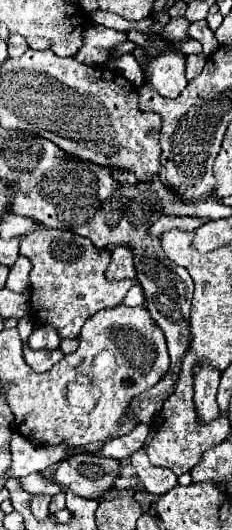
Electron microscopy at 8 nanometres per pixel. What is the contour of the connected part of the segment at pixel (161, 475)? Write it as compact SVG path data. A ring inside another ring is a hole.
M140 448L138 452L134 452L130 456L130 462L142 482L142 486L150 492L150 494L164 494L168 492L170 488L174 488L178 484L178 478L176 474L172 474L168 468L156 468L150 464L148 456L144 454L144 448Z

